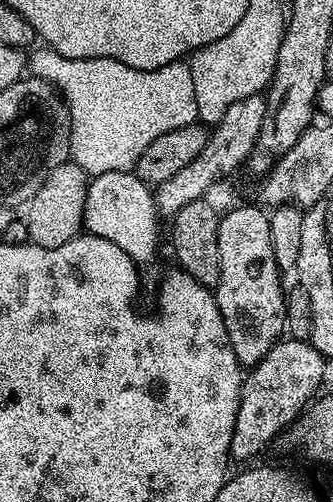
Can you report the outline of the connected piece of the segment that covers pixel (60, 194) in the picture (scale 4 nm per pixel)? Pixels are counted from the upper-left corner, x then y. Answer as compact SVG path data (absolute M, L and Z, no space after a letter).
M70 159L63 161L61 165L54 167L54 171L50 171L50 175L46 175L46 183L38 187L26 209L28 240L31 244L53 249L81 236L89 180L89 174L84 173L82 167L78 167Z

